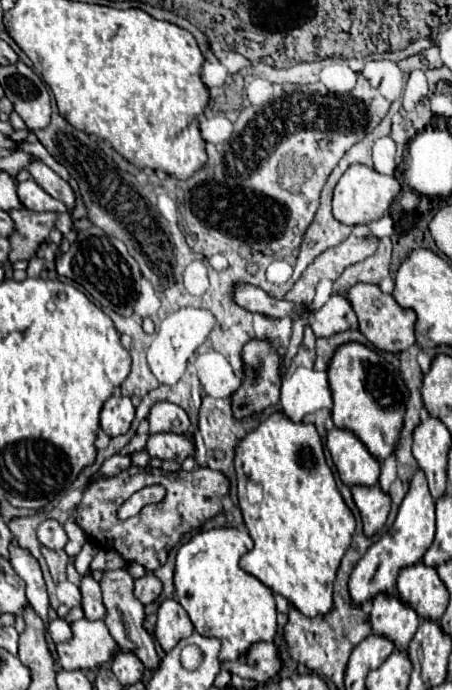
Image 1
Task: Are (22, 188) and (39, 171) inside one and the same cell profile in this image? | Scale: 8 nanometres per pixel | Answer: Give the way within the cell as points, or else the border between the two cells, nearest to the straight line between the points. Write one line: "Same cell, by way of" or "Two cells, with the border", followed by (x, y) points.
Two cells, with the border (32, 178), (45, 191), (47, 191), (47, 193), (49, 193), (51, 197), (54, 197), (55, 199), (62, 201), (68, 207), (68, 211)

